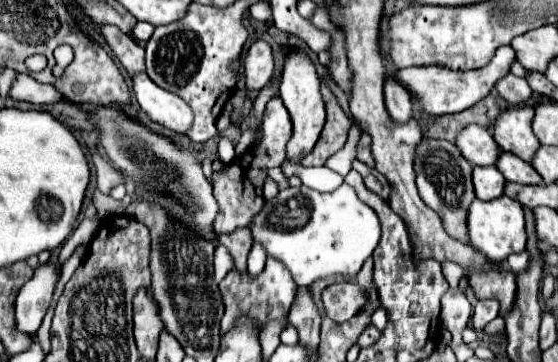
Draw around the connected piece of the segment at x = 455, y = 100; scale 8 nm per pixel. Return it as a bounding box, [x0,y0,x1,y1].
[391,46,515,116]

